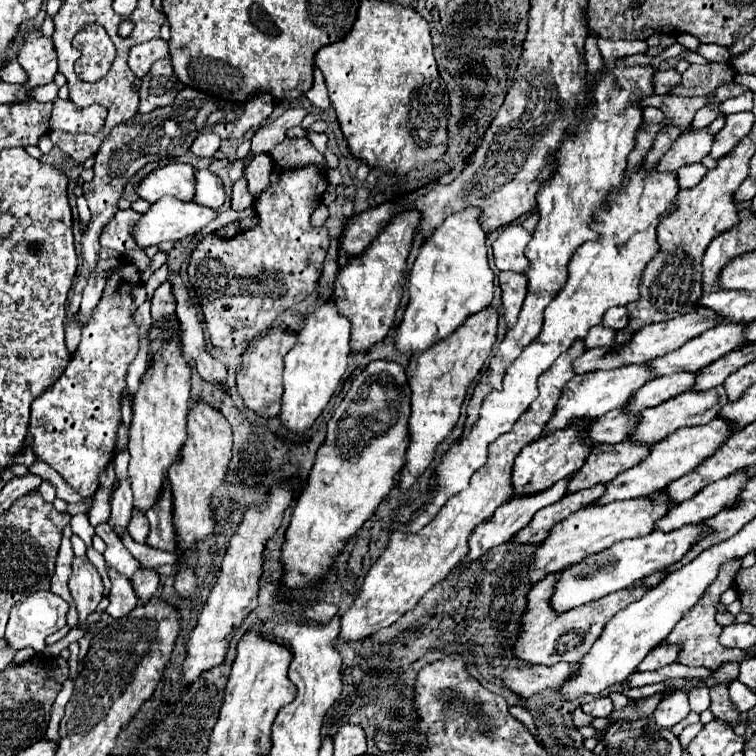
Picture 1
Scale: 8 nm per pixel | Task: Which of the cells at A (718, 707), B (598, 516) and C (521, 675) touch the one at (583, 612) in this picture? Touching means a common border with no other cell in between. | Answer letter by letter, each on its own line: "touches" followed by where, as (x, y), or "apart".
A: apart
B: touches (544, 578)
C: touches (552, 664)

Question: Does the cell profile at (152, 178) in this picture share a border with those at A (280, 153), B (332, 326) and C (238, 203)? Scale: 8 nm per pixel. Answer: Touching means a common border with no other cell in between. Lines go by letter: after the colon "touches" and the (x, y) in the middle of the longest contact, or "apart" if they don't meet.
A: apart
B: apart
C: apart

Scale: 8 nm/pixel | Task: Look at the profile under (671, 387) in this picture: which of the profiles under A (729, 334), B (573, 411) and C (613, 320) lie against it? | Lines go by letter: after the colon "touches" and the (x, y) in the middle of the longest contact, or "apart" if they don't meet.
A: touches (676, 372)
B: touches (638, 389)
C: apart

